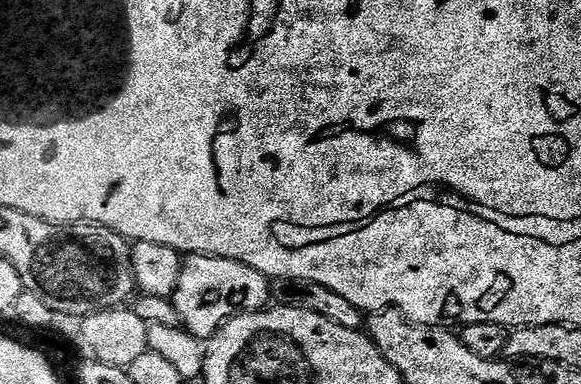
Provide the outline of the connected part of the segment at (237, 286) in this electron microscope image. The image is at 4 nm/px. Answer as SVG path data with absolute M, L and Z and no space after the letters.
M204 254L190 255L184 261L177 288L170 297L180 323L200 340L213 337L228 320L239 314L250 314L252 310L264 309L272 298L272 279L257 272L257 268L249 268L237 260L225 260Z

